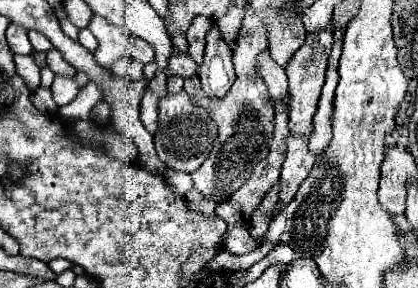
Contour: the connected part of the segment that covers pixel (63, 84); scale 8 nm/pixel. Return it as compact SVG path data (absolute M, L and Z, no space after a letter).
M56 76L54 78L54 84L52 84L52 98L58 106L66 106L70 104L76 94L80 92L78 84L74 78L68 78L68 76Z

